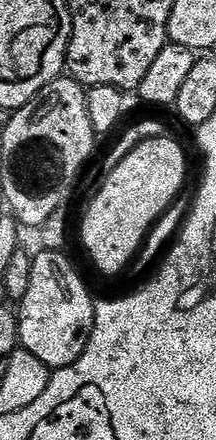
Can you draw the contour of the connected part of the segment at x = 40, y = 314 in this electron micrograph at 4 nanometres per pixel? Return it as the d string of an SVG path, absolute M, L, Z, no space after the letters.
M44 251L33 260L28 293L18 312L18 341L21 350L40 357L51 369L72 365L82 356L94 331L96 299L90 296L80 272L62 251Z

